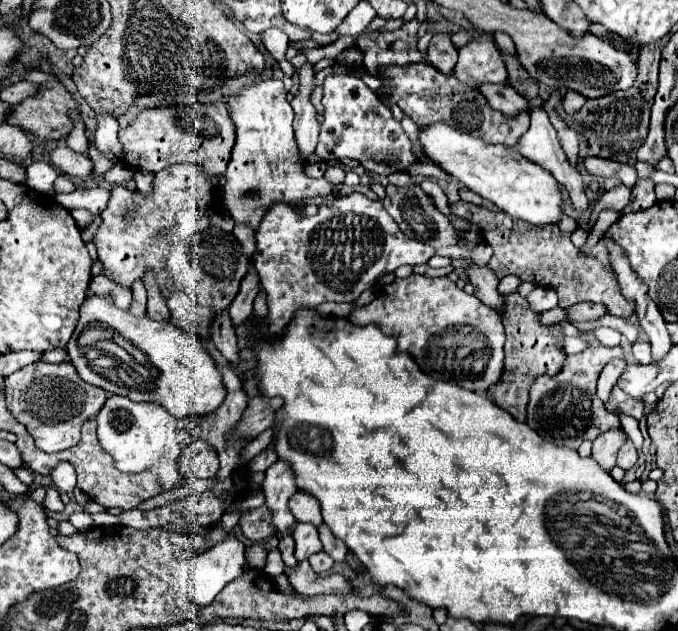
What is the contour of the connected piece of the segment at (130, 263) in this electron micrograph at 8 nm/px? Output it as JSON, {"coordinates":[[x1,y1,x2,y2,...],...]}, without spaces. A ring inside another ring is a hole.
{"coordinates":[[170,165,158,171,150,197,126,187,114,187,108,207,102,211,102,225,92,239,98,249,98,259,104,265,104,275,130,287,136,279,142,279,146,267,160,269,174,245,186,245,194,233,206,229,210,225,206,213,214,213,218,207,218,197,198,165],[168,227,174,227,176,235,160,237,158,233]]}

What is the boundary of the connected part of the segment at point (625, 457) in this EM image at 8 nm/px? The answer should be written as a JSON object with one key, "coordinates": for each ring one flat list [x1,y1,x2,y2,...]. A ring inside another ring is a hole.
{"coordinates":[[628,439,628,441,624,443,624,447,618,451,618,467,622,467,622,469,630,469,630,467,634,467,636,459,638,459,638,453,636,453,632,441]]}

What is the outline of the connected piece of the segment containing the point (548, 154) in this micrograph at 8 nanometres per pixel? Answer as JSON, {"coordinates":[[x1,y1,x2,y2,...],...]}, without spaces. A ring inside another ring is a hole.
{"coordinates":[[532,105,530,115,532,115,530,129,528,129,528,131,520,137,520,141,516,143,518,153,522,153,522,157,534,161,536,165,542,165,542,169,546,169,548,173,552,173,554,179,556,179,560,185,564,185,566,191,570,193,570,201,572,201,572,207,574,207,576,215,582,217,582,213,588,211,588,207,590,207,590,199,588,199,588,195,586,195,586,185,584,185,582,177,578,175,578,171,576,171,574,167,568,165,566,155,564,155,564,149,562,149,562,145,560,145,560,141,558,141,558,137,556,137,556,129,552,127,552,123,550,123,548,113,544,111,544,107,542,107,542,105]]}

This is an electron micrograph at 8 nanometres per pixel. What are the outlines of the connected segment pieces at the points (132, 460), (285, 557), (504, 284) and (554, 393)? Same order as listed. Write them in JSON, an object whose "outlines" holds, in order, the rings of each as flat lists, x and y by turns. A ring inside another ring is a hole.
{"outlines":[[[112,395,104,403,102,411,96,415,98,439,106,453,114,457,114,463,124,473,140,473,150,469,170,443,170,433,174,427,174,417,154,403,136,403,128,397]],[[286,533,286,535,282,535,282,537,280,537,278,551,282,553,282,561,286,563,286,567,294,569,294,567,298,565,296,557,294,557,294,539,292,539,292,535,290,535,290,533]],[[508,275,508,277,504,277,504,279,500,281,498,291,500,291,502,295,508,295,508,293,512,293,512,291,518,291,520,285,522,285,522,281,518,281,514,275]],[[582,333,582,339,590,345,586,353,568,355,564,367,558,375,538,377,530,389,530,403,526,423,538,431,546,441,552,441,560,447,578,449,582,441,594,441,602,433,610,429,622,429,620,417,608,413,600,397,596,395,596,381,604,365,614,357,624,357,620,347,604,347,600,345,592,333]]]}

